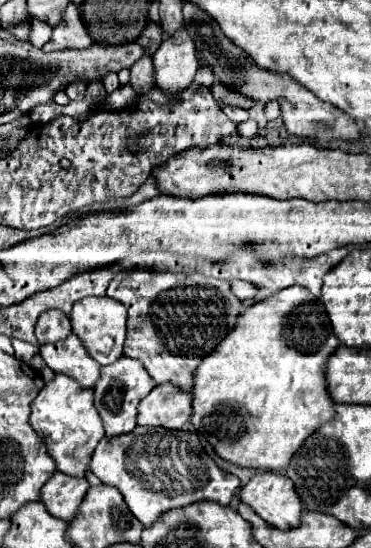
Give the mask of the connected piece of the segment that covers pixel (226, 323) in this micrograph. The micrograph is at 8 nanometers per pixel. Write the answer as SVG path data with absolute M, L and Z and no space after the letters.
M118 272L106 294L122 302L128 310L128 334L124 356L144 364L154 384L174 384L184 392L192 388L192 372L204 356L232 330L242 304L230 292L226 280L206 282L204 274L170 272Z

